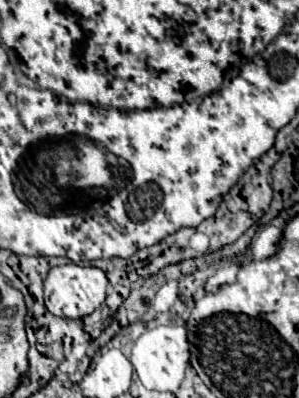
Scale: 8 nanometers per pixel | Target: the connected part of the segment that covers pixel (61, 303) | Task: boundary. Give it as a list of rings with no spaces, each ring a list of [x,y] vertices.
[[[77,264],[57,266],[45,278],[45,306],[53,316],[77,320],[93,314],[103,304],[103,300],[107,298],[107,286],[109,286],[109,280],[103,270],[83,268]]]

